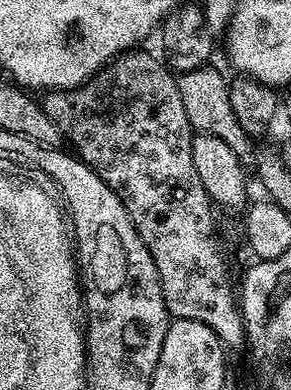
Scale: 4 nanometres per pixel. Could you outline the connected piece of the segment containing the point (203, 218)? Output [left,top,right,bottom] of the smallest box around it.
[41,49,246,348]

